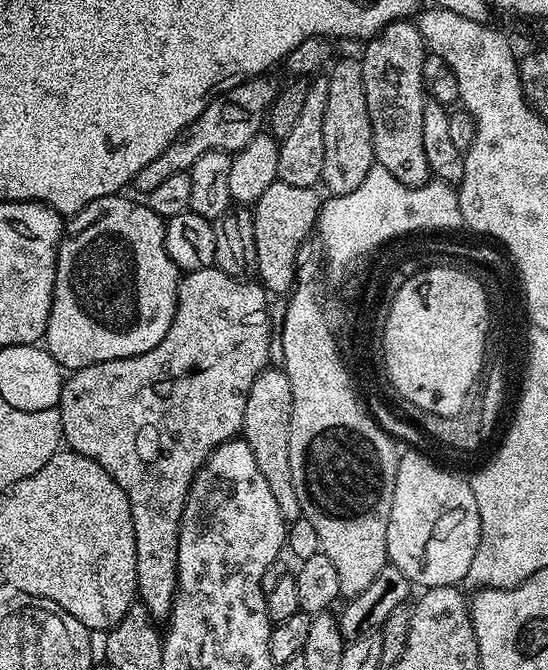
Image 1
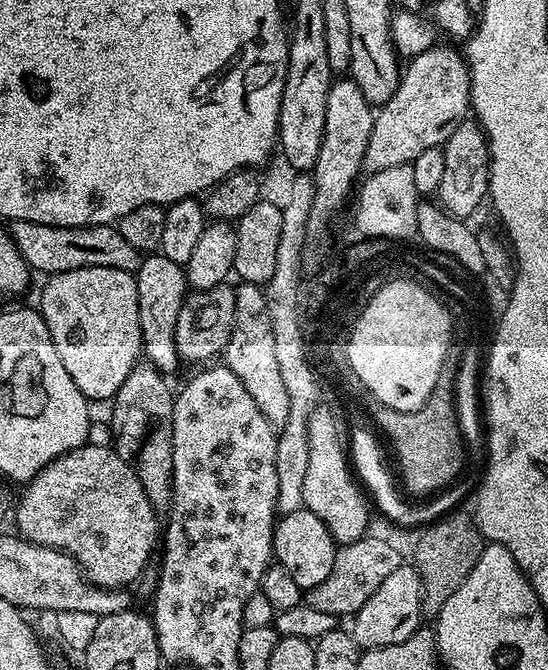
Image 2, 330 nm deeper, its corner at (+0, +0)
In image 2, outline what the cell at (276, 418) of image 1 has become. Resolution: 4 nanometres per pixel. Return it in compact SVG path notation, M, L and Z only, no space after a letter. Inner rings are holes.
M240 282L235 285L235 289L236 321L228 345L224 347L222 360L238 378L238 382L246 386L246 394L254 398L254 406L262 410L262 414L272 423L273 428L280 430L290 418L290 393L286 390L286 382L282 380L282 369L278 366L274 326L264 297L264 288L258 284Z

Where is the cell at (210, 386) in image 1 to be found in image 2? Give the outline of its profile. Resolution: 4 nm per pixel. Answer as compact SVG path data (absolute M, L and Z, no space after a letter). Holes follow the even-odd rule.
M148 254L140 261L134 273L138 286L138 314L140 331L146 334L142 340L142 352L147 363L153 364L159 372L171 374L182 364L180 351L176 349L176 319L189 295L188 278L185 269L170 262L162 254Z

